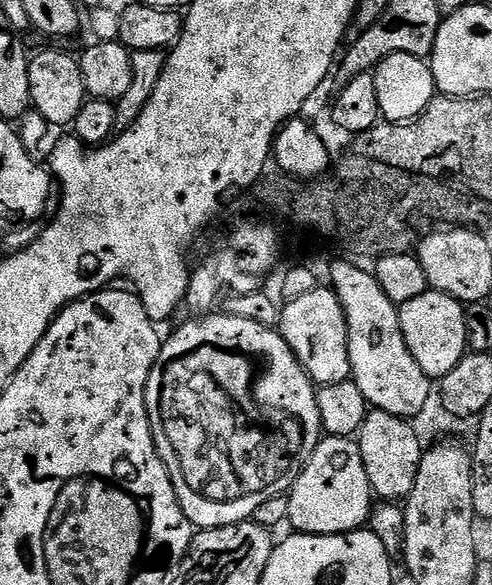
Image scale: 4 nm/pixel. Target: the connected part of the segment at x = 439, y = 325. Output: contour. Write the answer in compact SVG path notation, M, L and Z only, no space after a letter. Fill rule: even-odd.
M428 290L421 294L420 297L398 305L398 310L401 334L405 334L405 346L409 346L409 354L413 354L413 358L417 358L417 366L421 366L421 370L431 377L432 381L441 381L469 352L467 335L465 334L465 314L467 309L463 301L444 292Z

